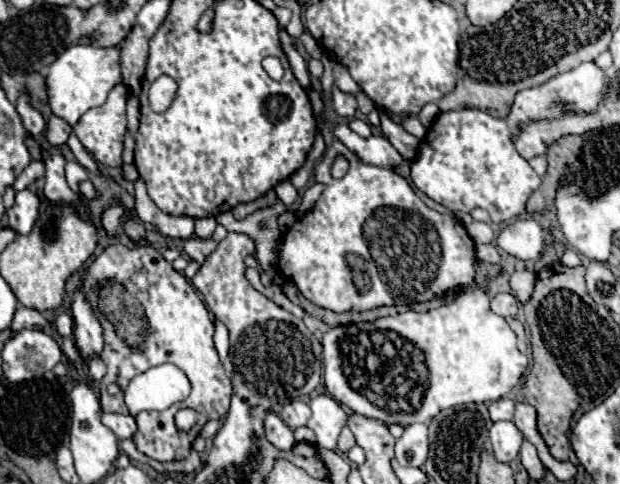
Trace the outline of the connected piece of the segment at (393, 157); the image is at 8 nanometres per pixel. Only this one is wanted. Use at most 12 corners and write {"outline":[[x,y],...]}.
{"outline":[[345,123],[333,135],[361,161],[397,167],[405,159],[385,137],[359,137]]}

